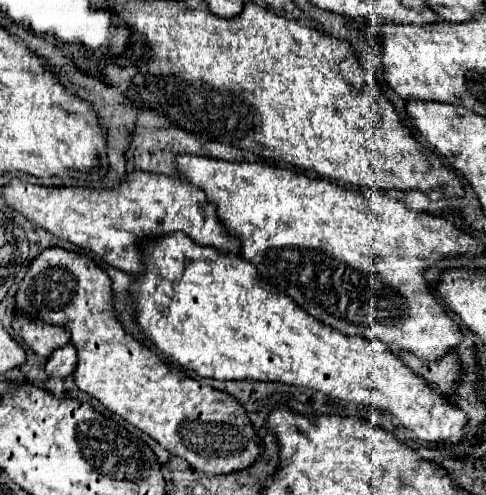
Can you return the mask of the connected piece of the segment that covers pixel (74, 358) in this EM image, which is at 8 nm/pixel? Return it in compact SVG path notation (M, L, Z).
M72 343L56 349L48 363L46 363L46 373L48 377L58 377L58 379L66 379L68 375L74 373L76 369L76 363L78 363L78 353L76 353L76 347Z

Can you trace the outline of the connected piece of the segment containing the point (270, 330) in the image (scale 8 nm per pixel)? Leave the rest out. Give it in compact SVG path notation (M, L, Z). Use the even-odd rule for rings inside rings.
M170 233L168 237L146 245L144 263L144 273L138 275L132 285L138 325L158 349L174 357L182 367L194 369L200 377L222 381L278 381L308 387L340 401L390 411L418 439L442 445L458 445L464 441L468 415L436 393L430 383L404 365L388 345L378 339L338 333L338 329L314 319L294 299L270 285L256 267L242 257L224 255L212 247L196 245L184 233Z

